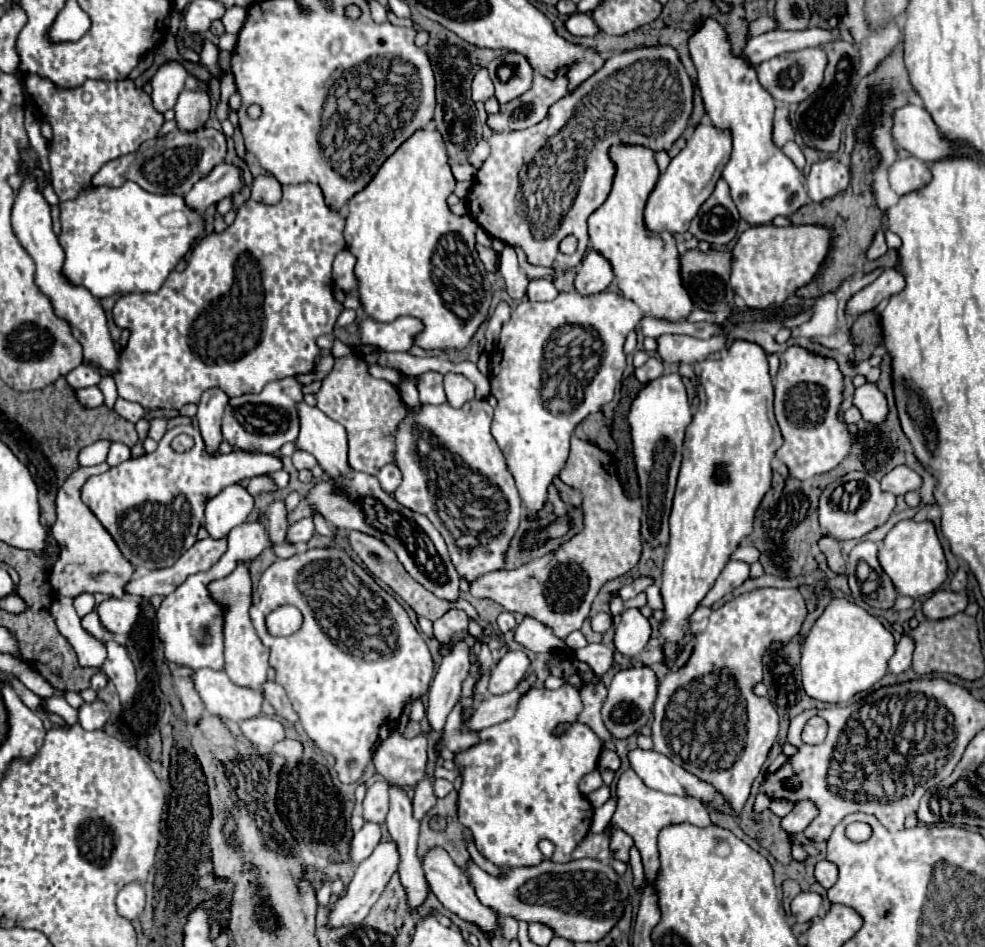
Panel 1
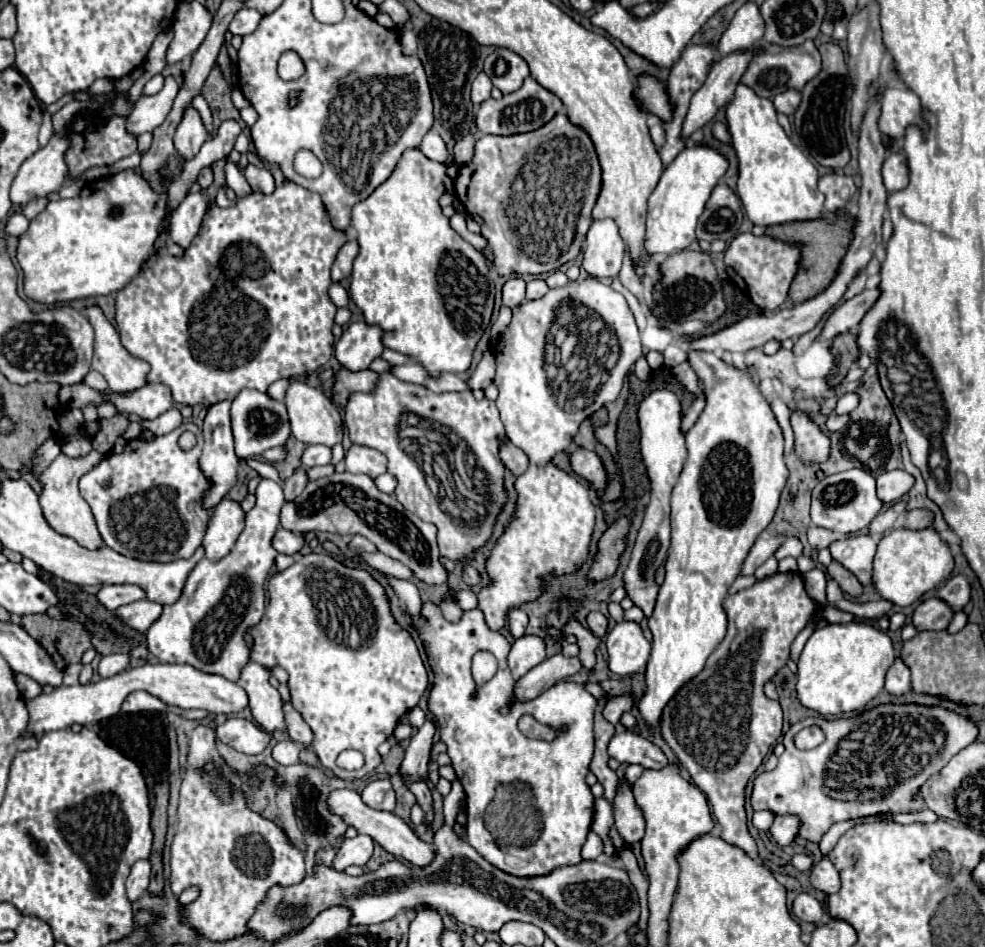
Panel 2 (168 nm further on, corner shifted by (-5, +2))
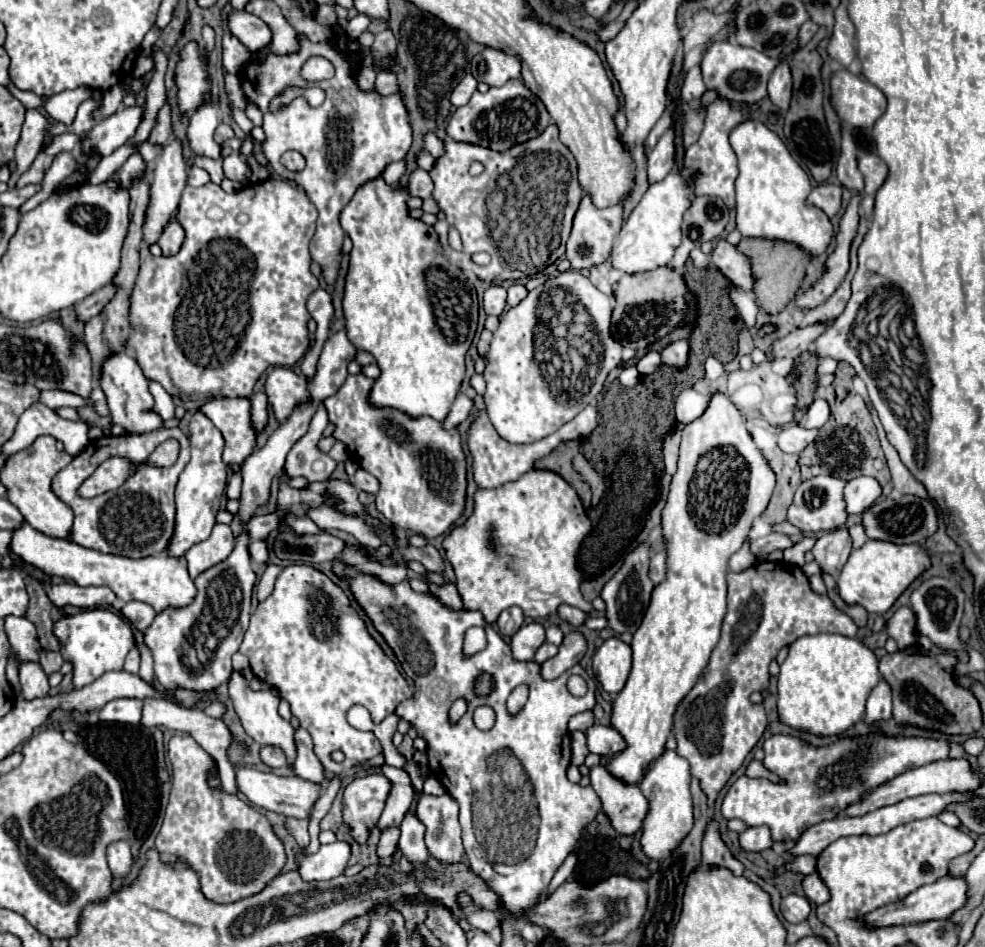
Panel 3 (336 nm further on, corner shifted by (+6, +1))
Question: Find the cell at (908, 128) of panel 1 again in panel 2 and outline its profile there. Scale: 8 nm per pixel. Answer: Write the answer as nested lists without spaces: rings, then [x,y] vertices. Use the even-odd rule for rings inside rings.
[[[887,87],[881,97],[879,129],[891,139],[903,139],[907,125],[923,125],[919,121],[919,97],[911,91]]]

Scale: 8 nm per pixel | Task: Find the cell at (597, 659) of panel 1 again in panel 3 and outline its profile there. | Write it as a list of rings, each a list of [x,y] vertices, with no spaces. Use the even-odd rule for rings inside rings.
[[[544,642],[540,648],[538,648],[538,652],[536,652],[536,656],[534,656],[534,660],[538,662],[538,664],[542,664],[542,662],[546,662],[548,658],[552,658],[554,654],[558,652],[558,646],[554,646],[554,644],[548,644],[548,642]]]

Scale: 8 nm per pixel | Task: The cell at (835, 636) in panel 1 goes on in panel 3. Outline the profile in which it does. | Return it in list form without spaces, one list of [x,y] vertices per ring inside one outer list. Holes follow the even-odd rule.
[[[814,634],[802,636],[790,644],[788,656],[778,674],[778,716],[780,722],[816,736],[838,736],[854,726],[864,716],[864,704],[872,688],[880,682],[878,660],[870,648],[860,640],[842,634]]]

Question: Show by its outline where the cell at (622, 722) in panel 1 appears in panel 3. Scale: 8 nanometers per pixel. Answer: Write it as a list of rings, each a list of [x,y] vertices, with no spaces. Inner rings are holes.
[[[580,712],[580,714],[576,714],[576,716],[570,718],[568,730],[570,730],[570,732],[574,732],[574,730],[586,730],[586,728],[590,728],[592,724],[594,724],[594,714],[592,714],[592,712]]]

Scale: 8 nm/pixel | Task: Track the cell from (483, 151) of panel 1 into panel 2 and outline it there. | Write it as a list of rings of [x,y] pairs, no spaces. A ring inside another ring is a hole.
[[[465,135],[457,145],[455,145],[455,161],[459,167],[467,165],[471,157],[475,155],[475,135]]]

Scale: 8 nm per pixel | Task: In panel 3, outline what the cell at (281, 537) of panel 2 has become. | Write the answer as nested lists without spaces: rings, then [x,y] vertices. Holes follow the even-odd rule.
[[[252,540],[252,542],[248,544],[248,552],[250,552],[252,562],[264,564],[264,562],[268,560],[268,550],[266,550],[266,542],[264,542],[264,540]]]

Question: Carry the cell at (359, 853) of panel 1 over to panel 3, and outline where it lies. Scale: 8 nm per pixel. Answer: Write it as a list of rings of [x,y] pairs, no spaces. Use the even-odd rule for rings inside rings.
[[[334,842],[328,846],[320,846],[318,852],[314,854],[298,850],[294,862],[298,874],[304,880],[330,880],[344,872],[348,858],[350,858],[350,846],[346,842]]]

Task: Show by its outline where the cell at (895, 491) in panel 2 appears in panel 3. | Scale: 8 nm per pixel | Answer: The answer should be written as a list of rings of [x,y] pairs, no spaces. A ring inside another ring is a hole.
[[[860,476],[850,480],[844,488],[844,502],[848,514],[862,514],[880,498],[880,494],[882,486],[870,476]]]

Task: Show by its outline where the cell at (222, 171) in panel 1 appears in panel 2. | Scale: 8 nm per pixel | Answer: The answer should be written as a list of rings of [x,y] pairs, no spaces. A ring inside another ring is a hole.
[[[205,191],[187,193],[187,197],[171,215],[171,239],[175,243],[179,243],[181,247],[189,247],[207,213],[207,205],[209,197]]]

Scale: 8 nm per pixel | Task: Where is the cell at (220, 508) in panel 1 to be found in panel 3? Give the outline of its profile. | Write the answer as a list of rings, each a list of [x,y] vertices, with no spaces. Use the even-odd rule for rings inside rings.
[[[216,524],[210,538],[192,546],[186,552],[186,562],[188,562],[188,574],[194,580],[200,576],[204,570],[220,564],[228,554],[234,550],[234,536],[230,526],[226,524]]]

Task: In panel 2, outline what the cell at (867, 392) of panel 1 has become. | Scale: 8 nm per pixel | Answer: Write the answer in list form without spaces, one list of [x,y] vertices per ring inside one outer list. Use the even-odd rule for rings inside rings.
[[[843,393],[843,397],[841,397],[839,403],[837,403],[835,413],[837,413],[837,415],[851,413],[851,411],[857,407],[857,403],[859,403],[859,395],[857,395],[857,393]]]

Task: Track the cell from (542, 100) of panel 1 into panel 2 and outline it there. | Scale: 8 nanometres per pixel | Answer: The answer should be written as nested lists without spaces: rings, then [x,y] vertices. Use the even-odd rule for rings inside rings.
[[[527,77],[523,87],[515,93],[503,95],[503,99],[487,99],[481,103],[481,109],[477,113],[477,127],[483,133],[493,133],[493,135],[515,135],[515,133],[527,133],[543,127],[547,121],[553,119],[555,113],[563,111],[563,101],[555,97],[551,91],[541,87],[533,77]],[[509,127],[517,131],[509,131]]]

